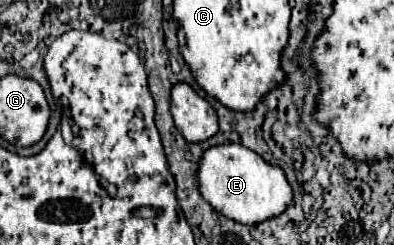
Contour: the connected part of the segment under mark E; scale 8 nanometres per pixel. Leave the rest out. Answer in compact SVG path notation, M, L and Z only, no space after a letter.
M217 145L203 153L199 165L199 189L213 209L233 221L257 225L285 213L293 201L293 189L281 167L263 161L263 157L243 145Z

